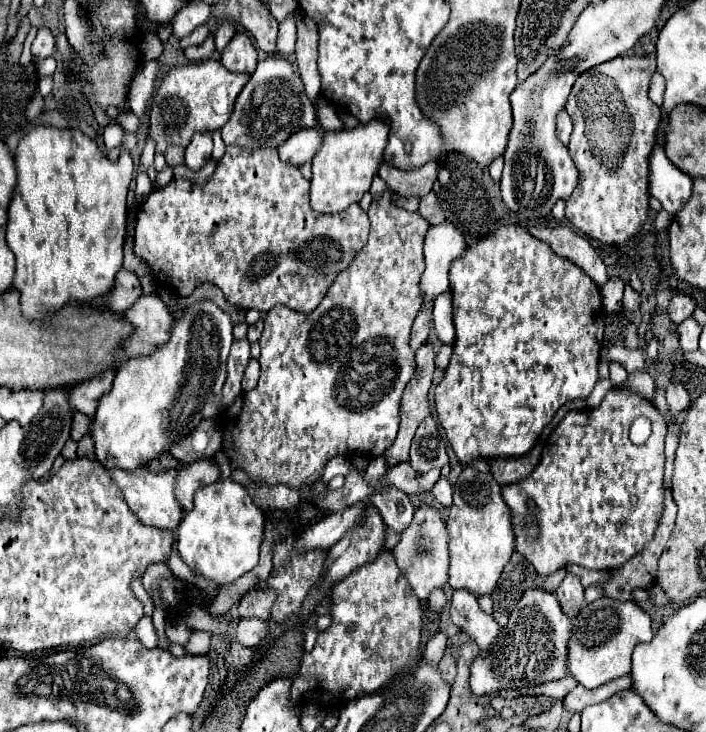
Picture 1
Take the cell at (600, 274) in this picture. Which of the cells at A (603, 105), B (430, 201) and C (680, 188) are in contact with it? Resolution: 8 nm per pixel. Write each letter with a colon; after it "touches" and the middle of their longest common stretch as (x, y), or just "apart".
A: touches (575, 229)
B: apart
C: apart

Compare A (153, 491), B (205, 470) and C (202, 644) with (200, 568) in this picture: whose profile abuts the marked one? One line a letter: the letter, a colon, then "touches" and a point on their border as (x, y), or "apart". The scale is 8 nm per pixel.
A: touches (180, 521)
B: touches (197, 491)
C: apart

